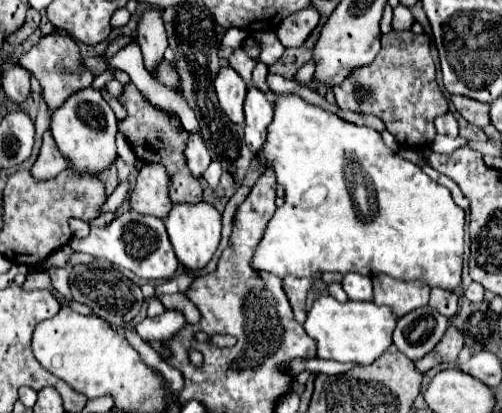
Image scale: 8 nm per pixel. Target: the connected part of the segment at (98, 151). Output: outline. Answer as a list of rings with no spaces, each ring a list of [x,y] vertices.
[[[80,89],[74,93],[60,109],[52,113],[50,121],[52,137],[60,149],[60,153],[68,159],[68,169],[86,177],[100,177],[114,161],[116,161],[116,135],[118,135],[118,119],[112,107],[104,101],[100,91],[96,89]]]

